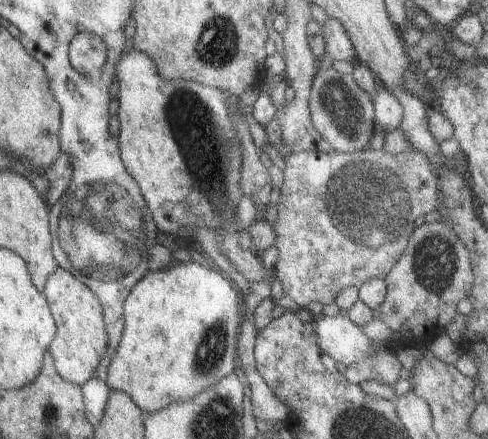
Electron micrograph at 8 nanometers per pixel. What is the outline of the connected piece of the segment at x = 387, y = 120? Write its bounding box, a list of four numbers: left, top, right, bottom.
[369,85,403,133]

